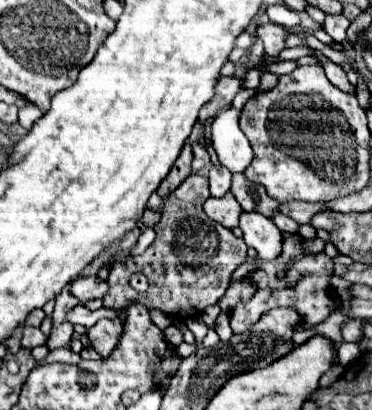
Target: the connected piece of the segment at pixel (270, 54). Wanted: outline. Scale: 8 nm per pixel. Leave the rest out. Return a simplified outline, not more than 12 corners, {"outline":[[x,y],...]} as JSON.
{"outline":[[266,24],[256,30],[264,42],[264,64],[274,64],[292,28]]}

